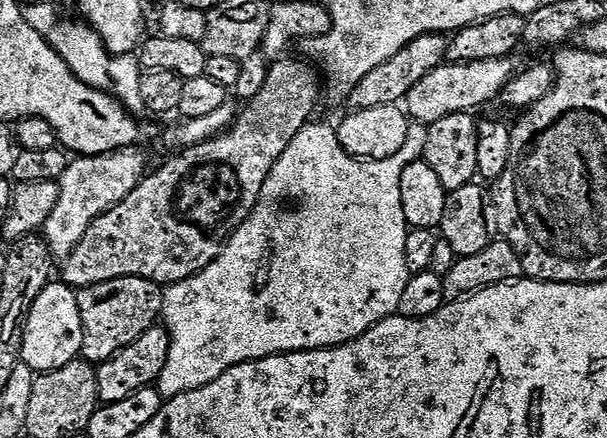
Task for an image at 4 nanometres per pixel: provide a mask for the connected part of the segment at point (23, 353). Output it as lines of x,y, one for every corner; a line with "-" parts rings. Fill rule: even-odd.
50,281
37,294
29,314
23,320
23,330
19,335
19,359
34,373
54,371
74,362
80,356
83,343
83,327
79,317
77,291
68,282

